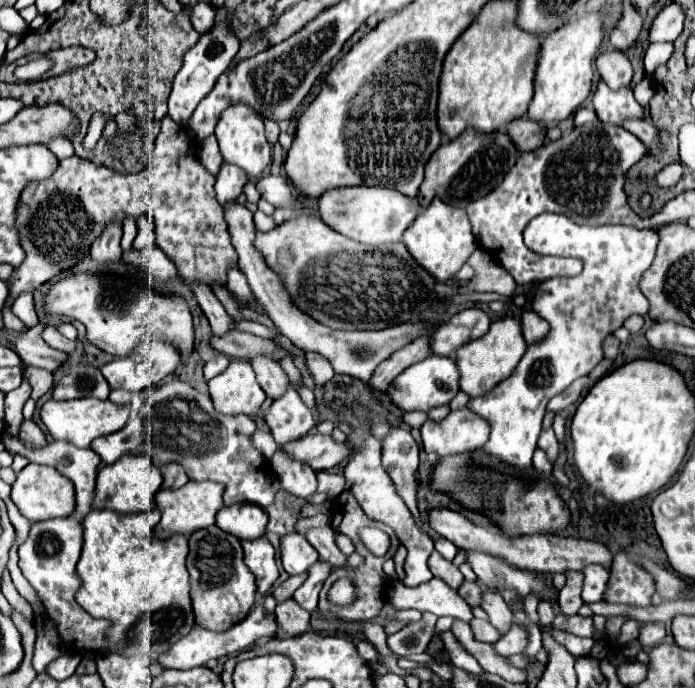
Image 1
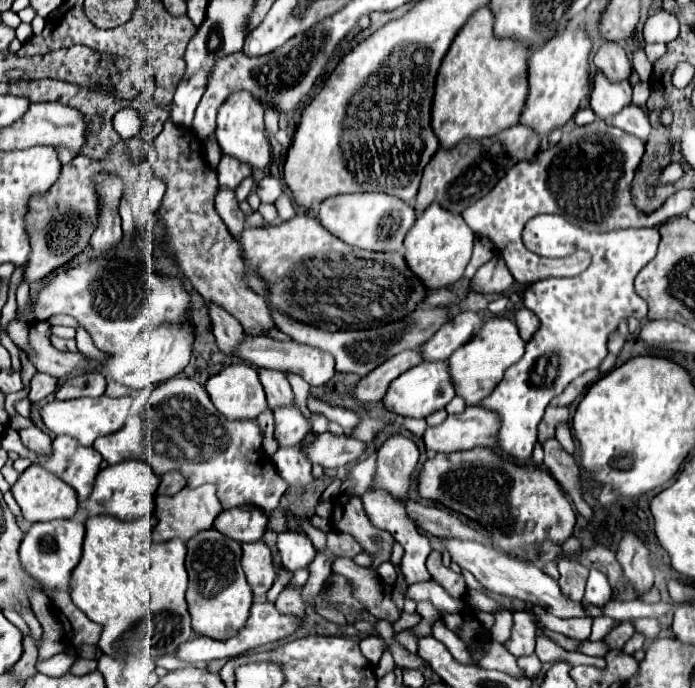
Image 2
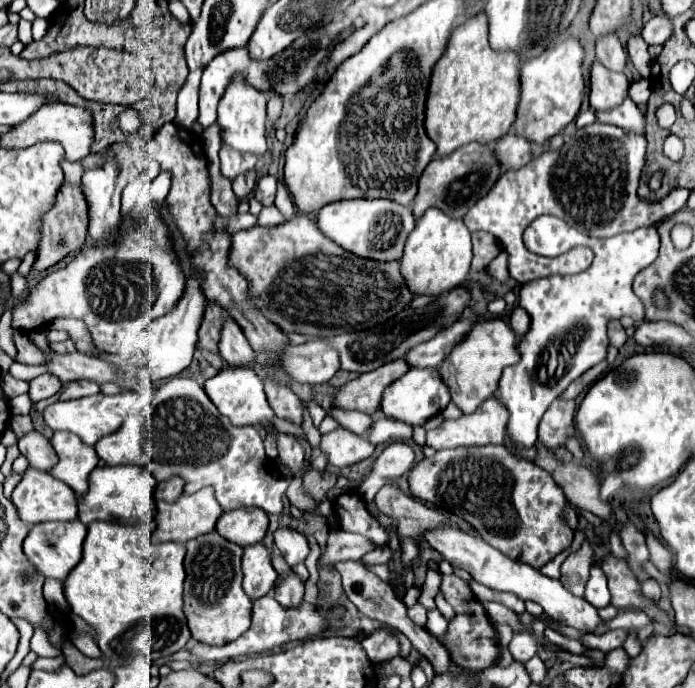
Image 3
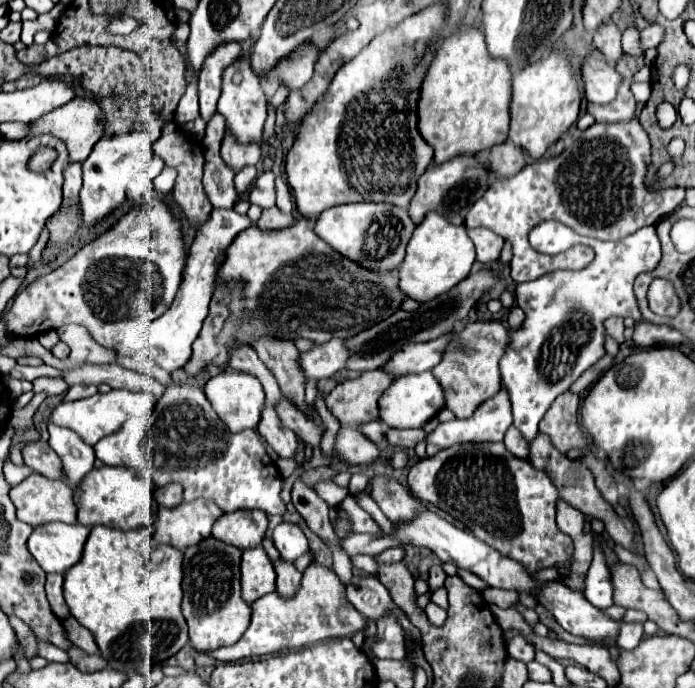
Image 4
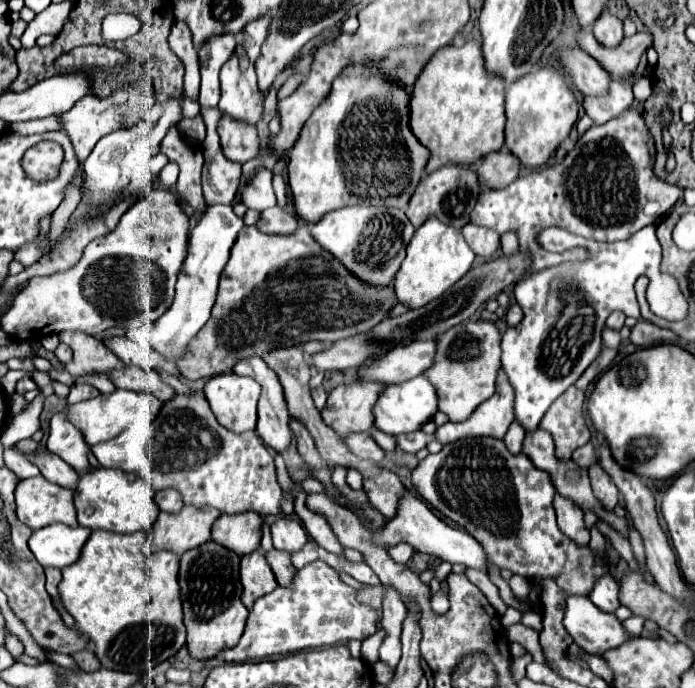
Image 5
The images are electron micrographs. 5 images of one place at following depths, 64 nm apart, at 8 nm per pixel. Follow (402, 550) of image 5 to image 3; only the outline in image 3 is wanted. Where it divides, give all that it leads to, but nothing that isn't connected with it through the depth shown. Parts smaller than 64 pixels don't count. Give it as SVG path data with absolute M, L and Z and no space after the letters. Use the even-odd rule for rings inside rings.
M386 546L386 548L382 548L382 550L372 550L372 552L368 552L368 554L362 558L362 562L364 562L366 566L370 566L370 564L386 564L390 558L392 558L392 552L390 552L390 548Z

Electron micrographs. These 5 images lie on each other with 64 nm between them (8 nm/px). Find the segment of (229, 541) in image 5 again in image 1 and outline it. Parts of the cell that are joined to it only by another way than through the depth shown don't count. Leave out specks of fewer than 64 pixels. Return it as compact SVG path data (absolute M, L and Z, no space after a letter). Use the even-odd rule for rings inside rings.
M234 504L224 506L216 514L216 526L226 532L234 532L240 540L254 540L266 534L268 514L256 504Z

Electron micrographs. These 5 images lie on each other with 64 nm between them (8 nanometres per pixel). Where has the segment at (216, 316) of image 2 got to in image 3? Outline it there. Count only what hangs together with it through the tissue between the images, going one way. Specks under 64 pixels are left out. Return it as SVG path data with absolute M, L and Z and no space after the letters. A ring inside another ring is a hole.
M226 318L222 322L218 350L220 350L220 356L230 366L250 366L252 364L252 348L248 344L242 328L232 318Z

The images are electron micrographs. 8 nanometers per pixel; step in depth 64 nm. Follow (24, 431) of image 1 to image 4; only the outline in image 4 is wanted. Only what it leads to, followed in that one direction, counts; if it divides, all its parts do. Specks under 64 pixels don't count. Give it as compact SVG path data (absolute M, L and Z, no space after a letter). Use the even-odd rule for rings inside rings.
M32 440L26 442L26 446L22 448L22 456L28 468L32 468L34 472L52 478L52 480L60 480L60 458L56 456L56 452L48 446L48 442L42 440Z

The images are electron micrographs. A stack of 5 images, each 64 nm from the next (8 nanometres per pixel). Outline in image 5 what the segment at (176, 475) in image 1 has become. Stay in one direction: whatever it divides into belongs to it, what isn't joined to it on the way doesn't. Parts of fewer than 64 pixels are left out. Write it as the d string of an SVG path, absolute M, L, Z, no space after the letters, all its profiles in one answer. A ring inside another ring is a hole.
M166 488L160 492L154 492L154 500L156 500L158 508L164 512L178 512L184 506L182 494L176 488Z

